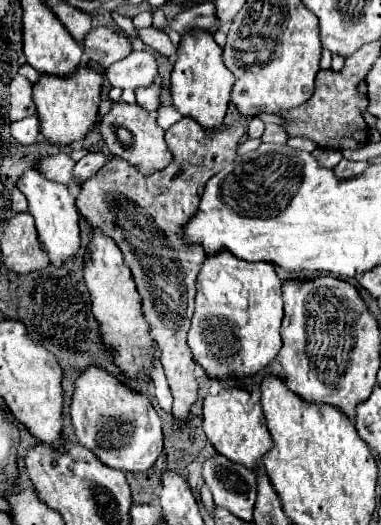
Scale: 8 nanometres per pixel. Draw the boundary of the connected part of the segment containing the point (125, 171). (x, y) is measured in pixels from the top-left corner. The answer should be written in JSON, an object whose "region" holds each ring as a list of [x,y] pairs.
{"region":[[[183,118],[167,130],[165,140],[173,160],[165,170],[143,178],[123,158],[113,156],[95,178],[81,184],[81,192],[75,198],[77,212],[91,228],[113,238],[123,254],[133,254],[133,278],[143,300],[143,314],[151,326],[151,336],[161,348],[161,364],[173,394],[173,416],[181,422],[187,420],[199,390],[195,362],[185,338],[193,316],[195,280],[205,254],[201,246],[185,246],[179,232],[195,214],[207,180],[235,160],[243,132],[241,124],[233,124],[209,134],[195,120]]]}

